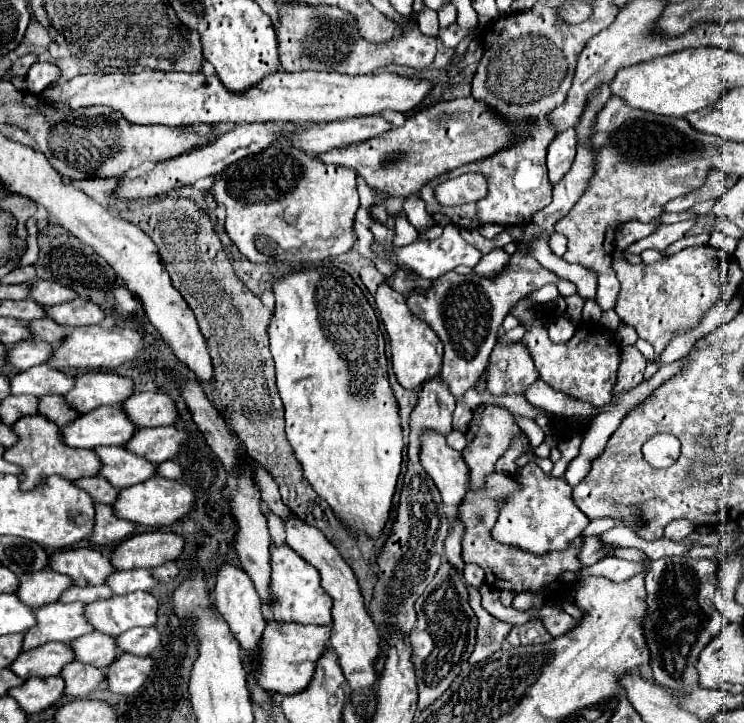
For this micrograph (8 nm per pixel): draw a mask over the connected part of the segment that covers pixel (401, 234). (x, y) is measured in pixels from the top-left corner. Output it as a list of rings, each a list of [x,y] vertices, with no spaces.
[[[403,211],[395,213],[394,218],[396,236],[392,245],[395,245],[395,247],[401,247],[418,239],[419,232],[412,224],[410,224]]]

